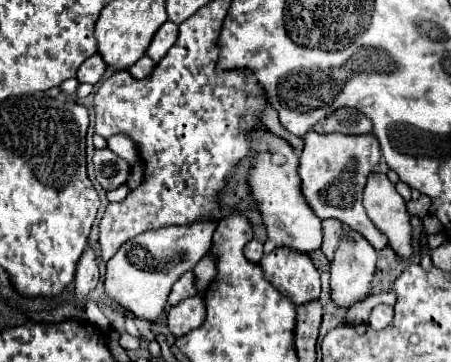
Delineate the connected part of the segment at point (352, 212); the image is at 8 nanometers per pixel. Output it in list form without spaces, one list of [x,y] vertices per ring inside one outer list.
[[[310,131],[304,137],[304,151],[300,155],[298,175],[302,185],[302,195],[306,203],[320,219],[338,219],[362,233],[376,249],[386,247],[386,237],[374,227],[362,207],[362,191],[366,177],[380,163],[380,143],[370,135],[338,135],[338,133],[316,133]]]

